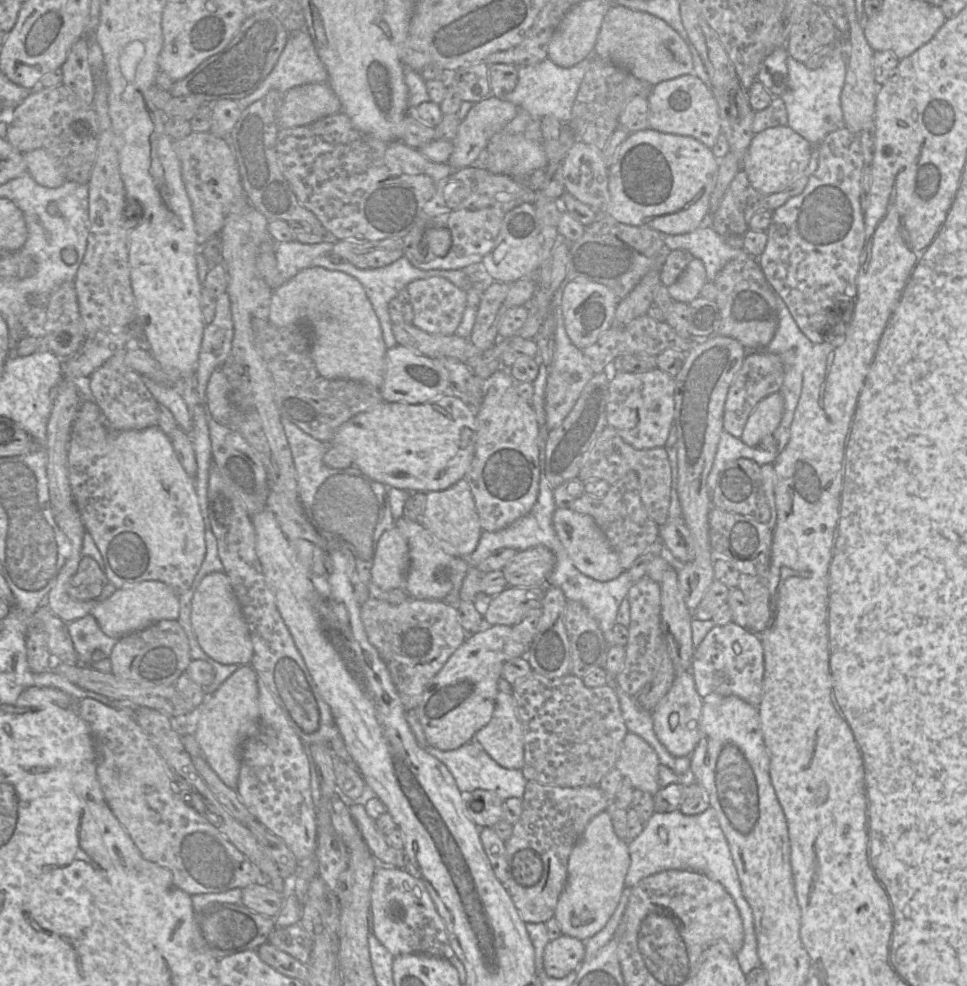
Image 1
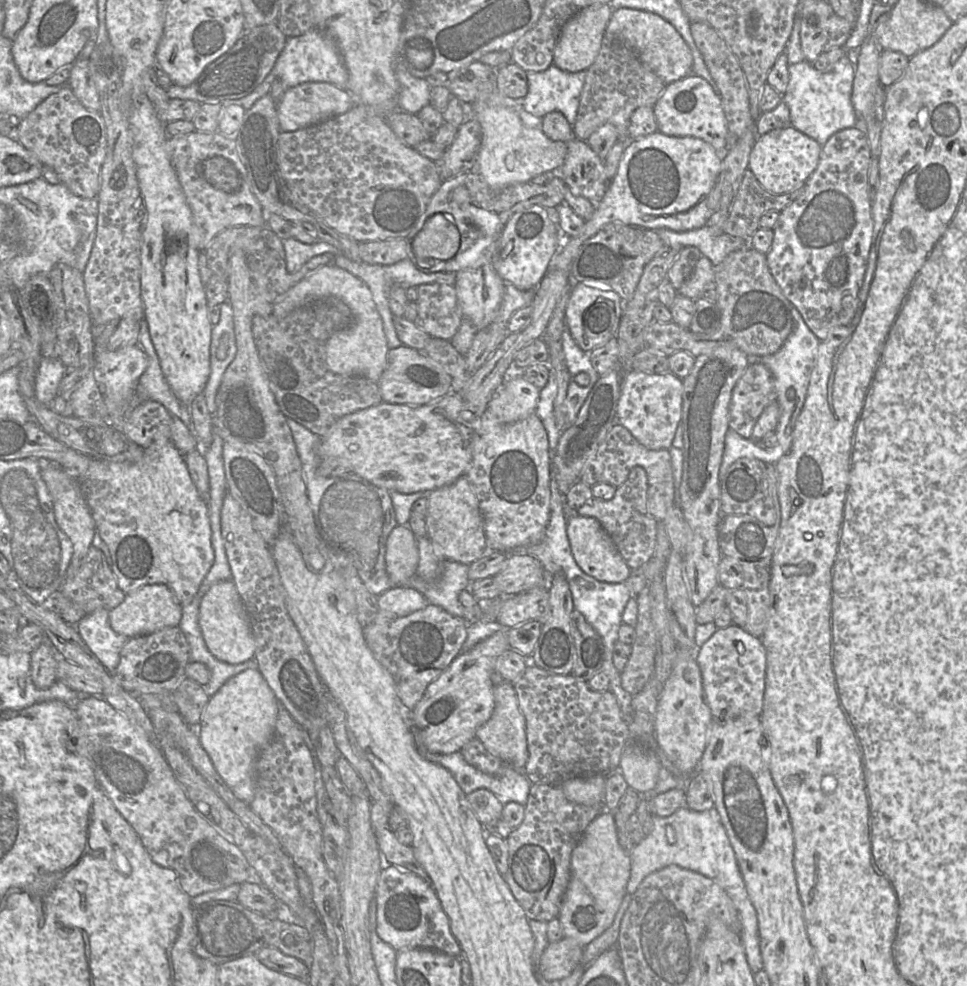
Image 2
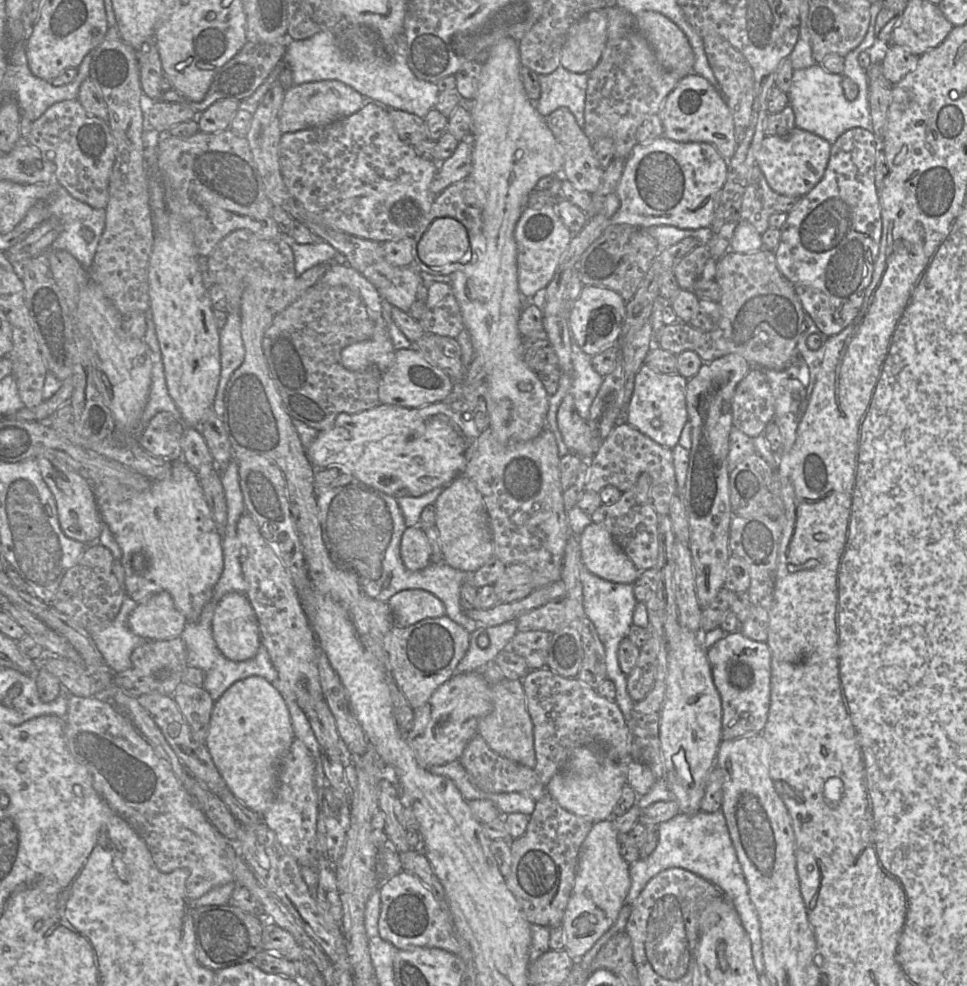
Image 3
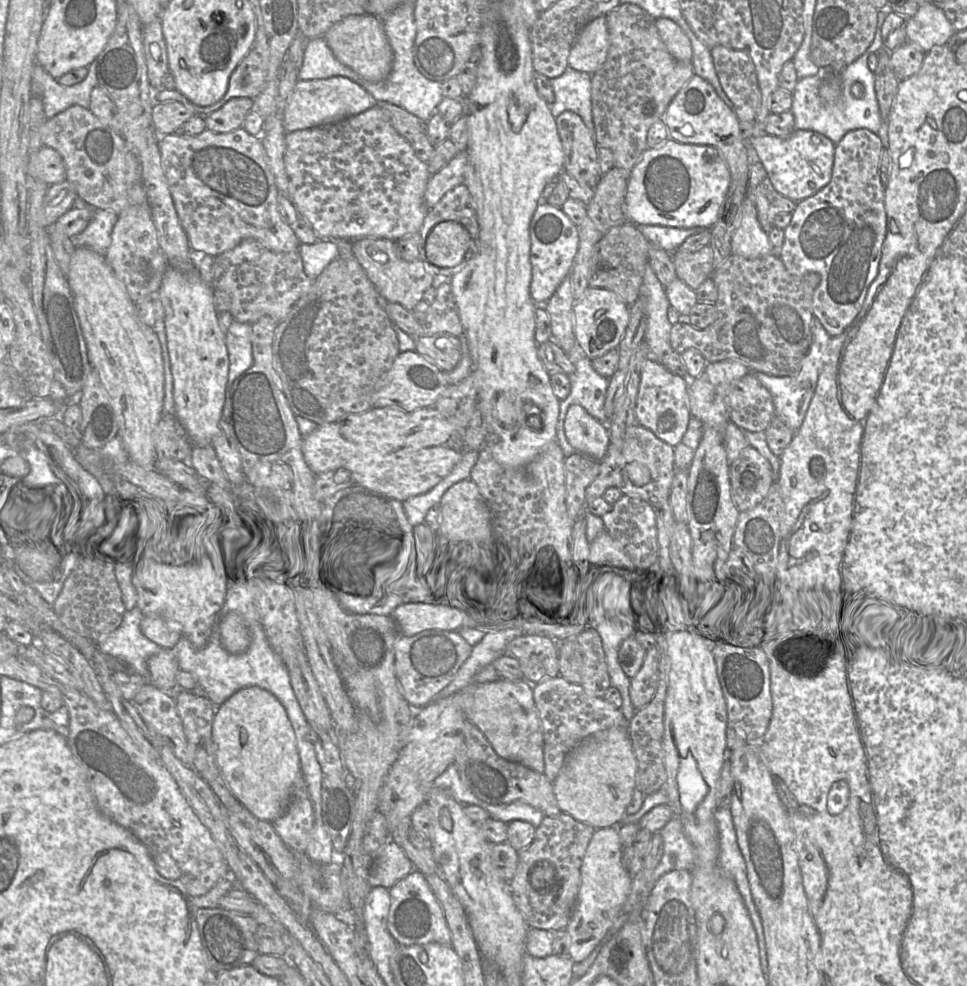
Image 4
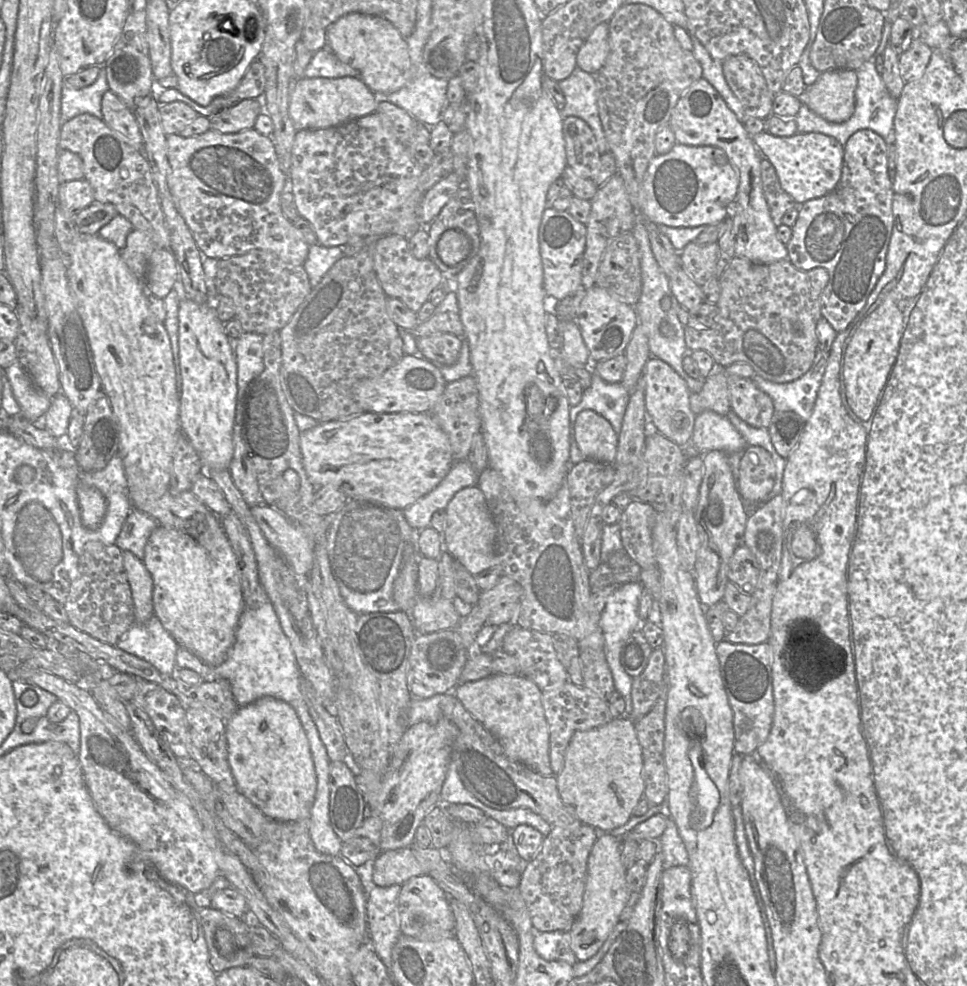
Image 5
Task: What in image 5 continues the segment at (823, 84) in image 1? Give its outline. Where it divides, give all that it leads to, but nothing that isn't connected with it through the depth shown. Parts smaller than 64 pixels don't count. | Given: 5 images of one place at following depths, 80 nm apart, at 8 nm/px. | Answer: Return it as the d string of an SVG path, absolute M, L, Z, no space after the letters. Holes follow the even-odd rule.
M875 56L867 60L859 69L856 70L857 88L855 92L855 111L849 120L842 123L830 122L814 113L805 104L802 104L795 117L797 131L799 133L823 133L835 138L843 146L846 144L850 136L858 130L870 129L882 138L886 138L893 133L898 99L893 98L889 94L881 75L876 70L874 58Z

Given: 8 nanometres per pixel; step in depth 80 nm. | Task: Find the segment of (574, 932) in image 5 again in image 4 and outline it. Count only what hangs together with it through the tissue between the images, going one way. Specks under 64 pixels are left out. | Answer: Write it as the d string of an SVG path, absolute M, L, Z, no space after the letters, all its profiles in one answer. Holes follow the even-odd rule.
M615 827L596 829L584 854L581 883L566 927L569 957L575 962L586 959L613 926L627 899L631 878L622 864L622 845Z

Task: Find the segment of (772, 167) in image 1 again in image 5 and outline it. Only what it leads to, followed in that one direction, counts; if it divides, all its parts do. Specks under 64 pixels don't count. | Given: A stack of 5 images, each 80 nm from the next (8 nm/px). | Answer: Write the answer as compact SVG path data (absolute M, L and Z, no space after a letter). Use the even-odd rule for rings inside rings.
M766 130L751 137L762 156L775 168L781 187L798 204L825 196L838 185L842 175L844 146L835 138L817 132L797 132L793 136L778 137Z

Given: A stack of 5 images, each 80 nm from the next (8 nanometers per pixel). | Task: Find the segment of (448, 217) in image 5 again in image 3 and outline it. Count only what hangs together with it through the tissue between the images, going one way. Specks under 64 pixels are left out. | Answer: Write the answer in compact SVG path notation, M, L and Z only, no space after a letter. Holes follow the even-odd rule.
M469 177L451 184L446 189L444 189L441 193L435 196L429 212L422 218L417 231L412 236L413 238L413 244L412 244L413 260L414 260L414 257L418 257L417 245L422 235L426 232L430 224L436 218L440 218L440 217L450 217L459 221L466 228L470 247L466 251L464 256L456 263L439 266L439 267L429 267L425 263L418 263L418 266L416 267L416 269L420 272L429 273L431 275L450 276L454 272L463 268L465 265L469 263L474 263L477 260L477 255L480 254L480 252L482 253L485 247L485 237L482 232L483 222L482 222L481 203L480 203L480 200L478 199L477 189L473 181Z

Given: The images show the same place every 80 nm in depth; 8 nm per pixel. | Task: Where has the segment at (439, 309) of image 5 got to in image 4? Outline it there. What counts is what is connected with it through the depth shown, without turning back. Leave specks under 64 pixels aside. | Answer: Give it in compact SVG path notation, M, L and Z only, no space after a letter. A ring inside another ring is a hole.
M440 283L436 287L436 296L429 305L424 321L421 323L422 336L448 333L455 337L463 334L463 327L449 283Z

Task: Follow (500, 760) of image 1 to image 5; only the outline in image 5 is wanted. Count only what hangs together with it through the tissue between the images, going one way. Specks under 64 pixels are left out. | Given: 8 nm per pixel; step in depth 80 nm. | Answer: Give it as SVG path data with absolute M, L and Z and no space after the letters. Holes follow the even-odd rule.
M520 673L493 674L457 685L453 693L471 716L494 735L510 760L525 764L541 775L553 775L549 758L549 727L541 701L542 691L533 681Z

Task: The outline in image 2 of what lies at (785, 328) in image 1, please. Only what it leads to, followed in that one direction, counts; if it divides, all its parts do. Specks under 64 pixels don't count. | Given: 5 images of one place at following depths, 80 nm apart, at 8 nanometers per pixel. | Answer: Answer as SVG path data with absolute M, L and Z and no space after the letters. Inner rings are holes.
M794 309L794 326L791 334L778 352L766 356L748 356L749 364L762 363L773 373L777 391L777 402L780 406L780 418L775 430L778 444L767 449L779 455L787 454L792 446L794 429L807 397L811 373L815 366L819 340L804 322L801 314Z

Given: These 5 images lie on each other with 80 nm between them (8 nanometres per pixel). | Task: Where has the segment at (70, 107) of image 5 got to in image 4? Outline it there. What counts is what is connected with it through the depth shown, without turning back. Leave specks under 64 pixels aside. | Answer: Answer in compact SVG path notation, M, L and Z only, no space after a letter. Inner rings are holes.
M96 60L87 68L88 75L82 82L63 86L40 65L35 65L32 74L32 95L41 98L48 119L73 105L89 109L91 92L98 86Z

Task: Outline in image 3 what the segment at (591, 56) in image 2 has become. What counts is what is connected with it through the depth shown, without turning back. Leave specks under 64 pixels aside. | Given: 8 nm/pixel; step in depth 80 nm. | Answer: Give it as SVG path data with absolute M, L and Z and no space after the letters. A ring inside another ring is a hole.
M607 10L591 11L570 27L561 52L561 67L588 74L597 66L606 44Z

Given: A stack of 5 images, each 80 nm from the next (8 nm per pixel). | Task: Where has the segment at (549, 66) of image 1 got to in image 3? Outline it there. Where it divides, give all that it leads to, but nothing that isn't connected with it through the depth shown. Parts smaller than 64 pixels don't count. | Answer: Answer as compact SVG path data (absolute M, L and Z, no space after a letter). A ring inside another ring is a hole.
M559 66L551 74L539 75L538 80L541 93L534 103L537 111L546 118L559 108L567 108L583 129L588 74L572 73Z

